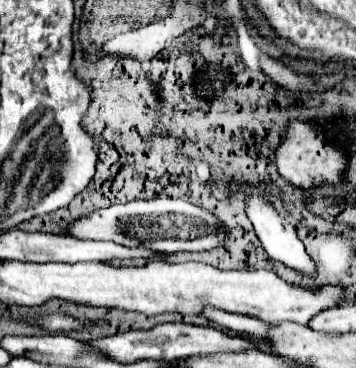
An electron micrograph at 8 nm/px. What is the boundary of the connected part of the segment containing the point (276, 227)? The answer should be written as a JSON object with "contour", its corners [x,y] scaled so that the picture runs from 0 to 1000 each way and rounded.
{"contour":[[[719,524],[691,535],[691,584],[713,611],[742,682],[764,704],[843,736],[848,747],[882,747],[882,715],[854,682],[831,622],[747,546],[742,530]]]}

